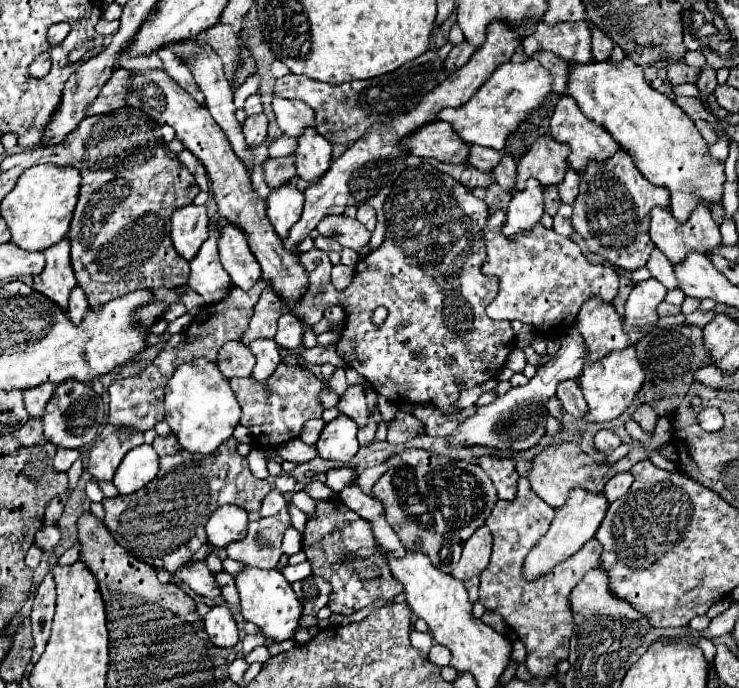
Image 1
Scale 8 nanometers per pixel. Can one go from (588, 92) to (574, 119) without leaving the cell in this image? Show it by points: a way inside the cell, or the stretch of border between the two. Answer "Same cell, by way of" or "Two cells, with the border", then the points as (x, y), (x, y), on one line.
Two cells, with the border (567, 95), (577, 102), (579, 109), (589, 119), (592, 119), (593, 123), (604, 127), (613, 136), (613, 139), (619, 143), (620, 148)

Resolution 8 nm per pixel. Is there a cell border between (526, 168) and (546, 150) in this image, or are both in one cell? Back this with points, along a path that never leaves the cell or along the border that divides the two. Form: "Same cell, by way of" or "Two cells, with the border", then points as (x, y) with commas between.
Same cell, by way of (534, 157)

